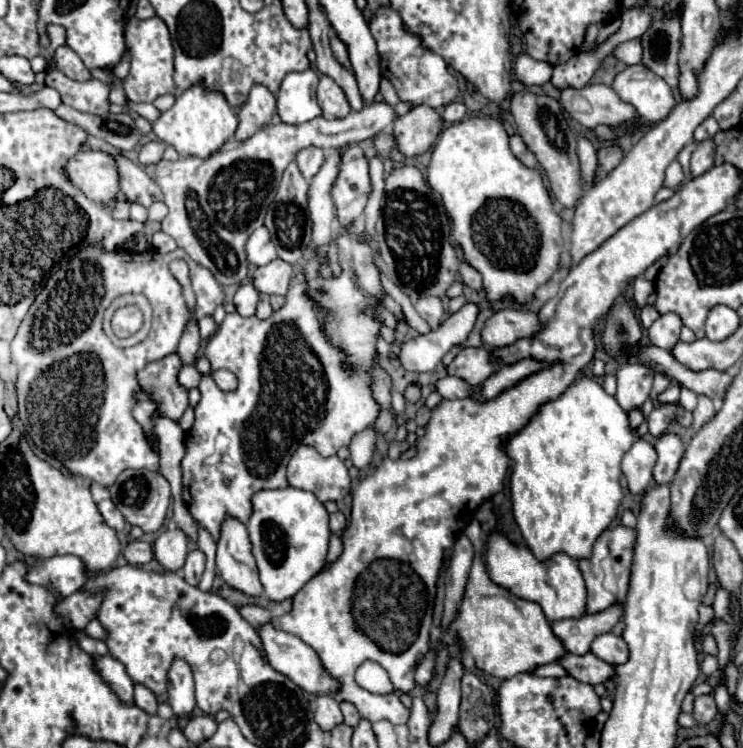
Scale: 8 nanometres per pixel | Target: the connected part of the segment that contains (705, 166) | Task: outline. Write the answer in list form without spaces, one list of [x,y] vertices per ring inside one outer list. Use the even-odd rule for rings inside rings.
[[[701,141],[691,155],[691,177],[699,177],[713,167],[713,141]]]

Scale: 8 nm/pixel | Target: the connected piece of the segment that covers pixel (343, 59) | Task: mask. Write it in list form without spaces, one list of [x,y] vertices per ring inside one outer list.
[[[333,33],[331,35],[331,51],[333,51],[333,55],[335,55],[335,59],[343,65],[343,67],[351,67],[351,61],[349,61],[349,53],[347,53],[347,47],[345,47],[345,43]]]

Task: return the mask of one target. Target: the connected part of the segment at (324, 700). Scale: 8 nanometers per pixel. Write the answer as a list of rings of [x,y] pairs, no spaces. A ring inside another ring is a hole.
[[[319,695],[315,701],[315,719],[323,731],[331,731],[337,723],[343,723],[343,713],[333,695]]]

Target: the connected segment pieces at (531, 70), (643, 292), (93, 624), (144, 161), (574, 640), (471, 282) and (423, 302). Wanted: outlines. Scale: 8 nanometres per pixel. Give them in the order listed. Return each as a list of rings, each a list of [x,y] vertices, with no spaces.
[[[525,53],[517,55],[515,75],[525,85],[543,85],[545,81],[551,79],[551,71],[553,71],[553,67],[545,61],[535,61],[533,57],[529,57]]]
[[[637,277],[633,281],[633,295],[631,295],[635,307],[639,307],[639,309],[645,307],[647,305],[647,297],[649,297],[651,291],[653,291],[653,283],[651,281],[645,281],[643,277]]]
[[[93,619],[84,629],[84,633],[97,640],[104,641],[107,637],[106,630],[102,627],[98,619]]]
[[[151,141],[151,143],[143,145],[139,151],[139,163],[141,165],[155,165],[161,161],[163,151],[165,151],[165,143],[161,143],[161,141]]]
[[[615,603],[613,607],[595,615],[553,621],[551,629],[569,653],[583,655],[589,651],[589,645],[597,635],[611,631],[613,625],[621,619],[623,619],[623,603]]]
[[[461,263],[461,267],[459,267],[459,275],[461,275],[461,281],[465,283],[465,285],[469,285],[471,289],[475,289],[475,291],[481,291],[483,289],[483,279],[481,279],[481,273],[477,271],[477,269],[473,269],[469,263]]]
[[[419,299],[415,303],[415,309],[417,313],[429,323],[431,331],[435,331],[439,325],[441,325],[441,317],[443,317],[443,305],[441,305],[441,299]]]

